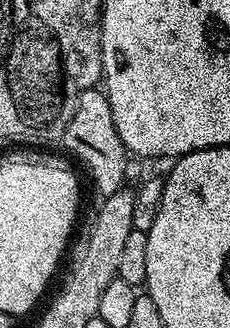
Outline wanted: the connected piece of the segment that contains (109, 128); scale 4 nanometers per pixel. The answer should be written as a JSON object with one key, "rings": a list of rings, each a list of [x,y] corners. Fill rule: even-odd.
{"rings":[[[94,87],[85,90],[85,94],[77,98],[77,110],[73,110],[73,118],[69,118],[69,126],[65,130],[61,144],[87,167],[100,197],[111,196],[124,187],[123,179],[127,176],[129,153],[121,142],[121,134],[117,134],[113,110],[109,106],[106,91]]]}

